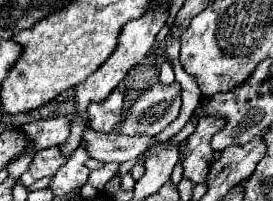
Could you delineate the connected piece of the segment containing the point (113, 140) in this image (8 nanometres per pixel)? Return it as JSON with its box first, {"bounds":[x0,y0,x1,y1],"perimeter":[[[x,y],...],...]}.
{"bounds":[81,125,151,163],"perimeter":[[[89,125],[83,129],[81,141],[85,143],[85,151],[89,157],[97,161],[117,161],[125,163],[129,159],[135,159],[141,155],[151,139],[127,139],[125,135],[115,135],[115,133],[97,133]]]}

